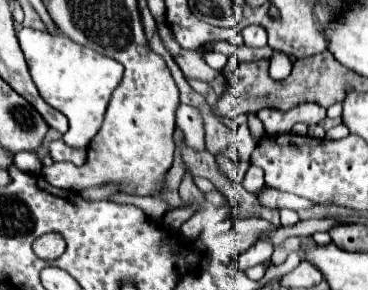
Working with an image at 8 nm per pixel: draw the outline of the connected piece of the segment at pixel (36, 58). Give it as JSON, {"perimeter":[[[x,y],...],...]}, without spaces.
{"perimeter":[[[24,27],[16,33],[16,37],[24,51],[28,69],[34,75],[34,83],[40,87],[40,95],[48,95],[42,99],[64,113],[70,121],[62,139],[70,147],[88,147],[102,125],[112,91],[122,81],[122,65],[116,59],[70,41],[66,35],[52,37],[48,31]]]}

